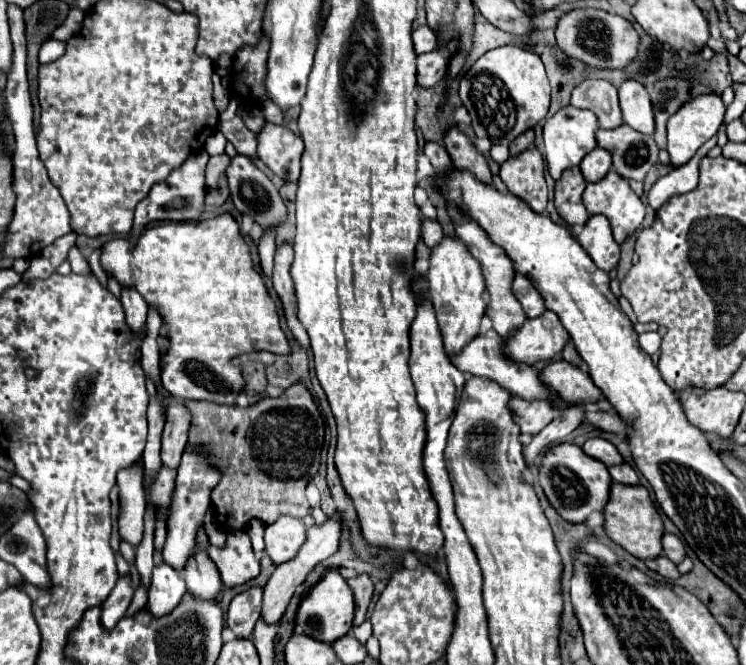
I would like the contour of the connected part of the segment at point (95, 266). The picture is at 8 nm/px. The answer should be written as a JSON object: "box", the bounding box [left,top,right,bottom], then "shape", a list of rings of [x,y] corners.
{"box":[88,249,108,285],"shape":[[[94,249],[94,251],[88,255],[88,265],[90,265],[92,273],[98,277],[98,281],[100,281],[102,285],[106,285],[108,275],[106,275],[106,273],[104,273],[104,269],[100,267],[100,249]]]}

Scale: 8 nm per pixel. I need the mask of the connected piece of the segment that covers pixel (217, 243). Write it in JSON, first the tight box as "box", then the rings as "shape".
{"box":[102,213,290,405],"shape":[[[230,213],[208,221],[168,221],[150,227],[140,237],[136,249],[132,249],[126,239],[112,239],[102,249],[102,267],[106,273],[112,273],[120,285],[136,285],[136,291],[146,303],[158,307],[164,323],[170,325],[170,351],[164,355],[162,385],[178,399],[234,405],[238,393],[242,393],[246,385],[240,365],[232,365],[234,357],[252,351],[270,351],[276,355],[290,353],[276,303],[268,295],[262,275],[254,269],[250,247]]]}

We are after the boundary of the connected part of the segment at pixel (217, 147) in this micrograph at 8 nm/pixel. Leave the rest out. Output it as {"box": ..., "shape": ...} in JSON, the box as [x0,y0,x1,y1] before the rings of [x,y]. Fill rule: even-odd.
{"box":[206,131,226,155],"shape":[[[216,131],[216,133],[206,141],[206,151],[208,151],[210,155],[222,155],[222,153],[224,153],[224,147],[226,147],[226,137],[224,137],[220,131]]]}

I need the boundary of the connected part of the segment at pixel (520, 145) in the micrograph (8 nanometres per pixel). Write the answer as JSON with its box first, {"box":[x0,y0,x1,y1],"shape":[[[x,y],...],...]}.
{"box":[510,129,534,155],"shape":[[[528,129],[526,133],[522,133],[520,137],[516,137],[516,139],[510,143],[510,155],[518,155],[518,153],[522,153],[522,151],[528,149],[532,143],[534,143],[534,131]]]}

